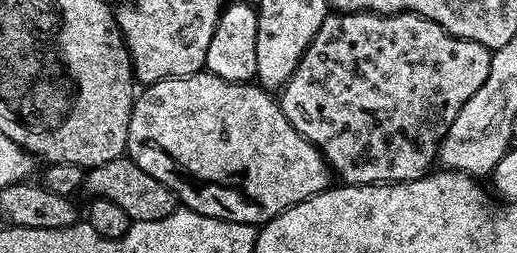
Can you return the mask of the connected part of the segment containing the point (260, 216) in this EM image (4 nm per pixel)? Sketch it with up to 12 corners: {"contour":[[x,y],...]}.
{"contour":[[128,136],[126,157],[210,218],[279,215],[241,184],[195,174],[155,140]]}

